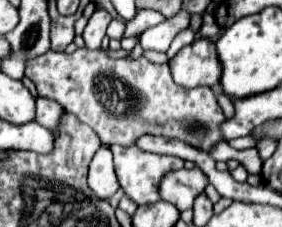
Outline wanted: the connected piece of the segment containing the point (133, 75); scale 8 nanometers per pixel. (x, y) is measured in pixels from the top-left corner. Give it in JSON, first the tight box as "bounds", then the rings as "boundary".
{"bounds":[25,48,225,152],"boundary":[[[79,48],[73,54],[65,52],[45,52],[43,56],[27,60],[25,76],[33,80],[37,86],[39,96],[53,98],[59,102],[67,112],[75,114],[83,124],[91,126],[95,134],[107,142],[107,144],[119,144],[119,146],[133,146],[137,138],[145,134],[153,136],[165,136],[173,140],[181,140],[193,148],[199,148],[203,152],[211,152],[215,144],[223,142],[221,124],[225,118],[221,106],[217,104],[217,96],[213,88],[199,86],[199,88],[183,88],[177,86],[171,78],[167,64],[153,64],[145,56],[139,58],[109,58],[105,50],[87,50]]]}

